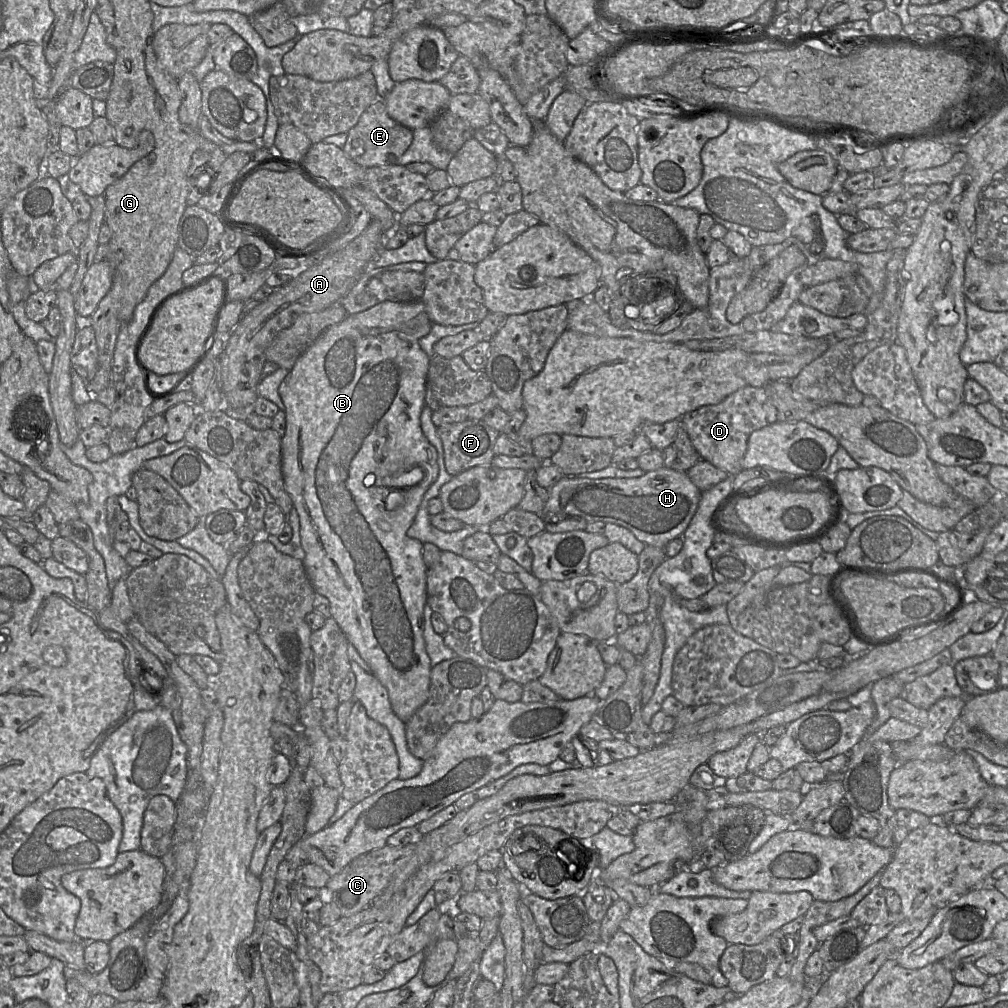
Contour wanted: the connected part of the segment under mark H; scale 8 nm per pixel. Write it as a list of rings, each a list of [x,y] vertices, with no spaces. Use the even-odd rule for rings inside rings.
[[[666,467],[645,472],[644,475],[635,478],[588,479],[563,476],[549,489],[549,498],[544,506],[543,514],[580,516],[587,522],[600,521],[617,524],[631,531],[646,545],[665,547],[671,540],[683,535],[696,513],[701,495],[702,492],[693,484],[686,472]]]

